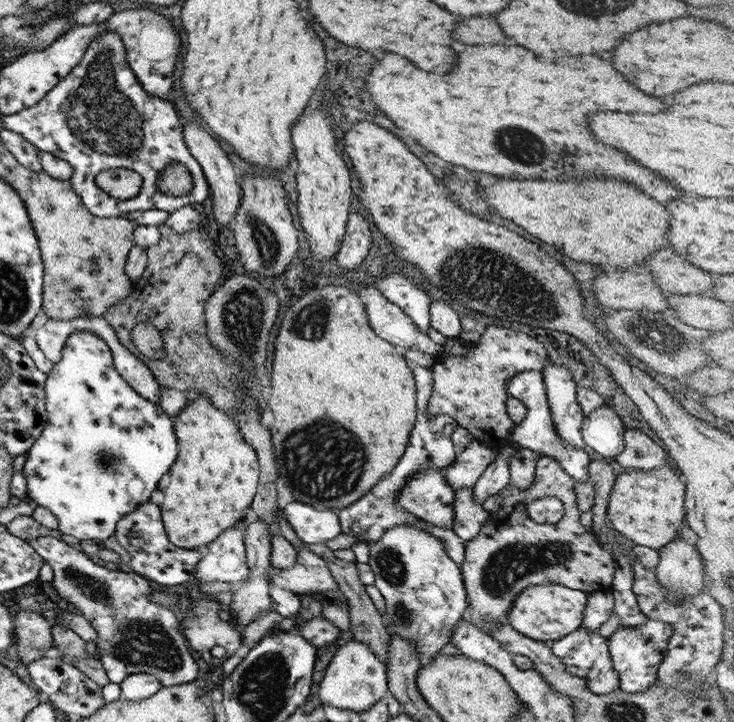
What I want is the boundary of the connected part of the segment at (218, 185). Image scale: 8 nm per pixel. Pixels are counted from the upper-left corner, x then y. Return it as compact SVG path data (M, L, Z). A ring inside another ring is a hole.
M195 120L187 122L182 129L182 138L189 154L199 164L206 183L209 185L208 200L211 202L211 212L215 222L223 228L223 226L232 222L232 214L237 212L241 202L241 188L238 183L239 179L233 172L233 165L221 146L207 134L205 128L201 128L199 122L195 122Z

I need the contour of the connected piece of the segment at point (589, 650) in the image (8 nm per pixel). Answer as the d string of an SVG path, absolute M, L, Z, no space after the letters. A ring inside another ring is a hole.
M580 626L574 632L548 643L551 653L558 658L565 671L573 677L586 682L587 689L593 694L609 694L618 690L617 674L613 670L608 654L607 642L598 632L585 632Z

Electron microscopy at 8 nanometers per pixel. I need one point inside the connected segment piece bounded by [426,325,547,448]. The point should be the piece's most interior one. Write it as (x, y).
(472, 389)

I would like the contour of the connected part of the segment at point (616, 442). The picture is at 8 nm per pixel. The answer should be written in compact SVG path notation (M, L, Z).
M603 404L584 416L580 435L584 444L606 461L623 450L624 429L618 414Z

